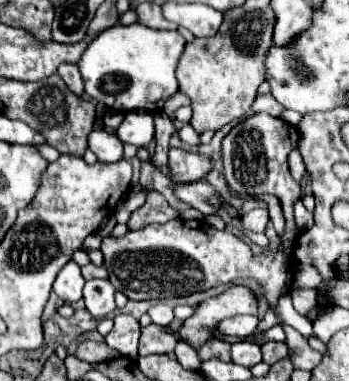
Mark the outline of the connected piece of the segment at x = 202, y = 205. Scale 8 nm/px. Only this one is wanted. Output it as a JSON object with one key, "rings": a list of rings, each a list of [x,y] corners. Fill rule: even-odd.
{"rings":[[[171,184],[171,186],[173,186],[173,194],[187,206],[197,208],[205,216],[215,214],[215,208],[207,202],[207,198],[217,196],[221,200],[221,196],[211,186],[191,186],[191,184]]]}

